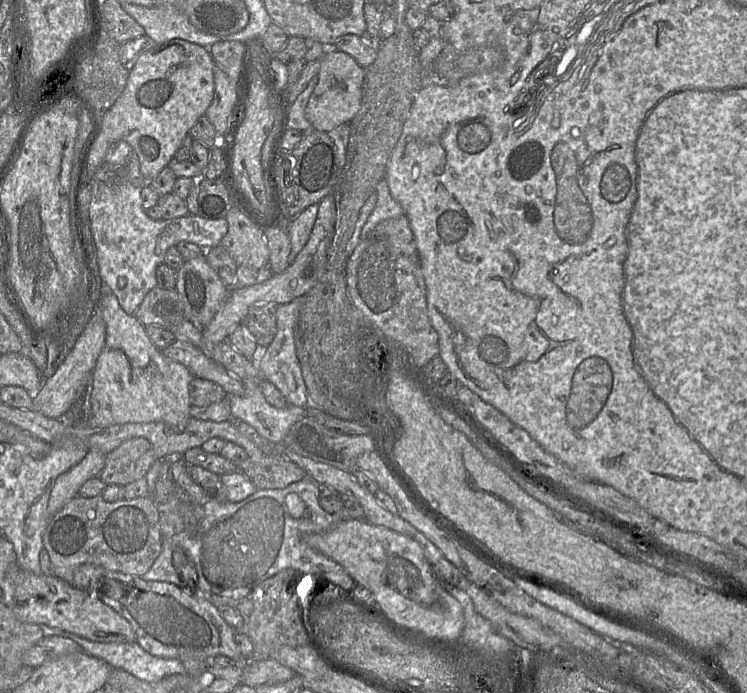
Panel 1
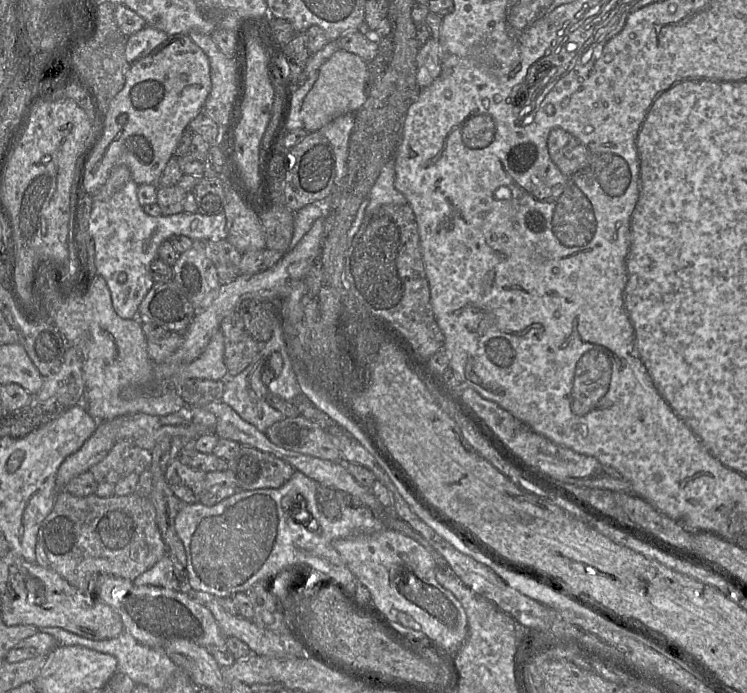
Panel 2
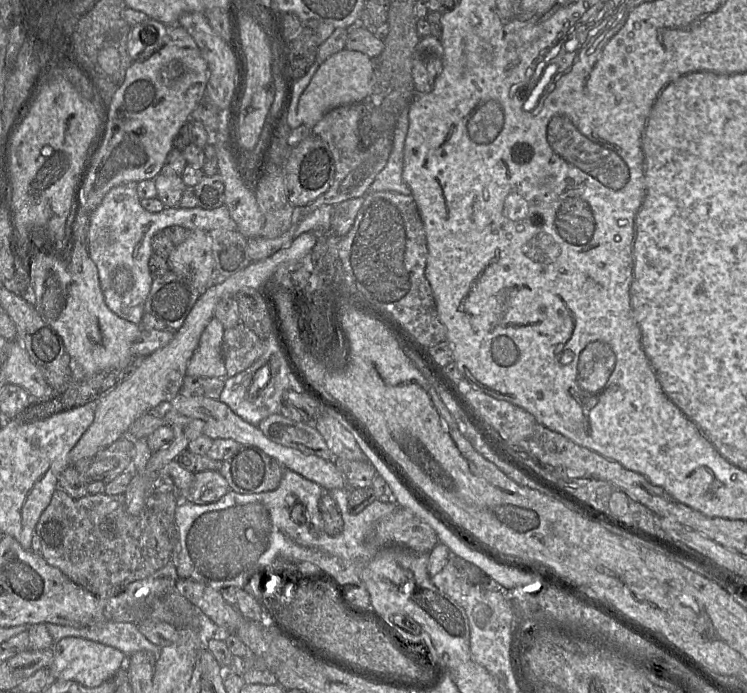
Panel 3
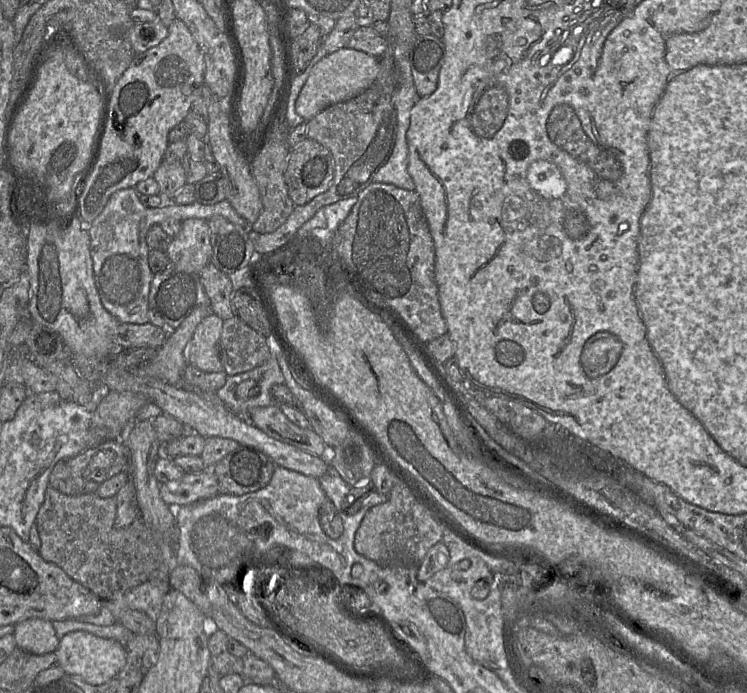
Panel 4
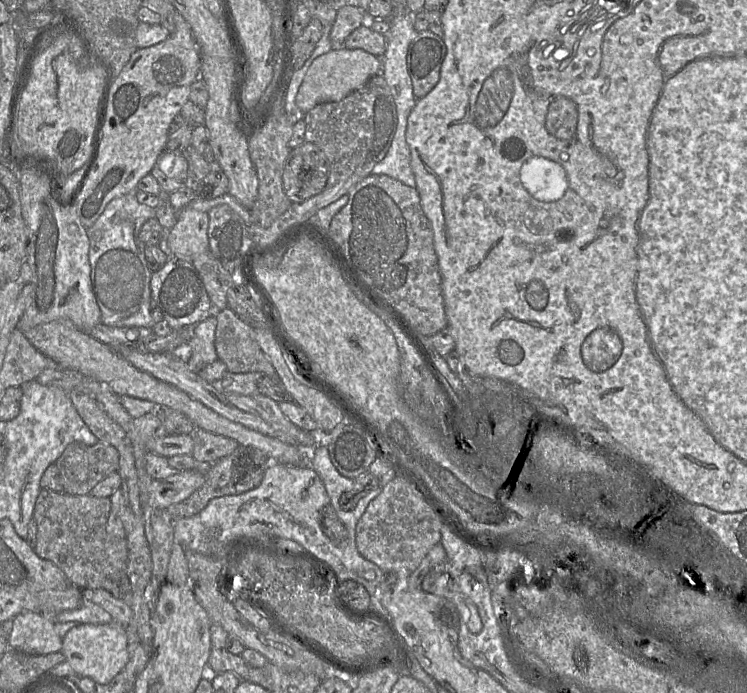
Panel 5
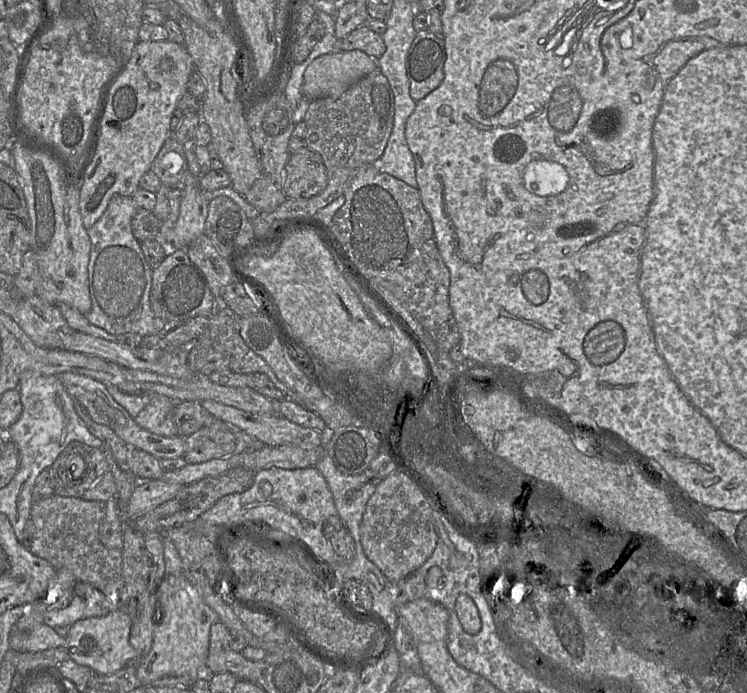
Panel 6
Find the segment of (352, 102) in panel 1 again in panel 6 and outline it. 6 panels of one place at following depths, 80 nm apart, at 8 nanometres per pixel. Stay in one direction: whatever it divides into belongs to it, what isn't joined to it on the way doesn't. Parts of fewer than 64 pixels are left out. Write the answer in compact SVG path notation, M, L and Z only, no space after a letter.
M335 51L315 59L306 69L303 77L302 94L309 101L341 97L350 87L378 68L377 59L363 51Z

